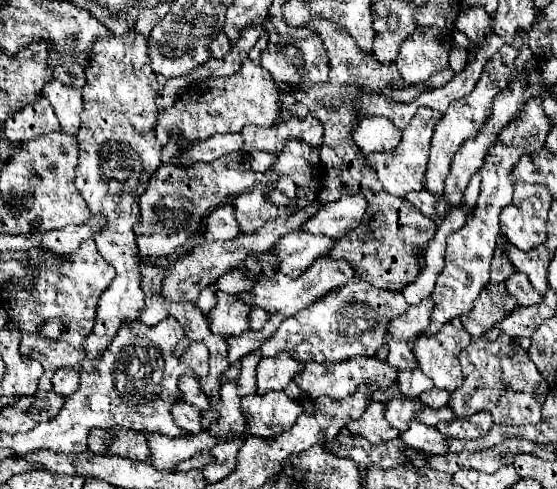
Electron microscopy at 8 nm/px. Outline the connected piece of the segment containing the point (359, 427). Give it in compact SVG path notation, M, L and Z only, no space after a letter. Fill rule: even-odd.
M371 401L367 411L358 420L349 422L347 428L352 434L365 437L373 445L399 437L399 431L387 425L383 417L383 403L377 401Z

